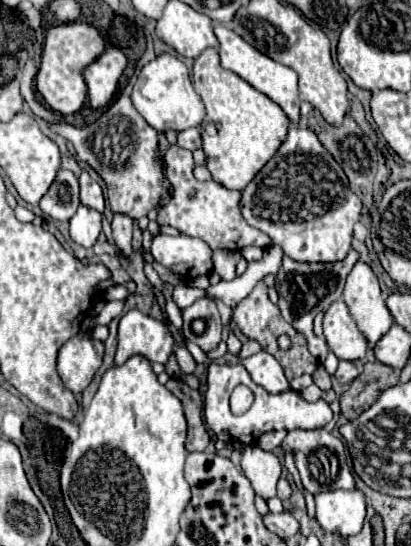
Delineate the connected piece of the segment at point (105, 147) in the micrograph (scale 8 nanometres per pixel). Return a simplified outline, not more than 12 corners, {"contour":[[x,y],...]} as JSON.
{"contour":[[120,95],[86,127],[48,123],[140,219],[168,193],[158,133]]}

